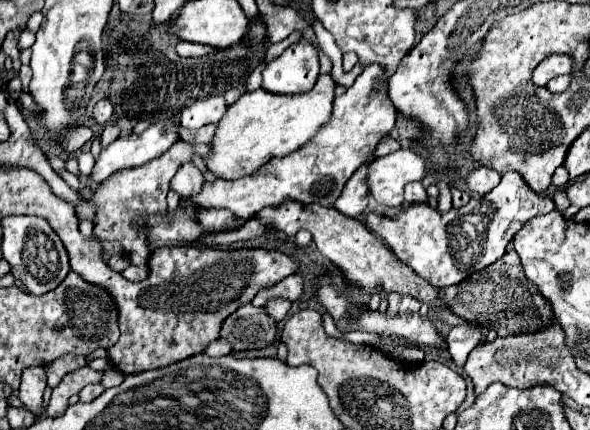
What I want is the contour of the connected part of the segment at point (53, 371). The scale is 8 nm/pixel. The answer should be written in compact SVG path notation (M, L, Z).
M67 354L59 359L55 359L55 361L45 367L49 387L57 387L59 381L61 381L67 373L85 366L87 366L85 356Z

